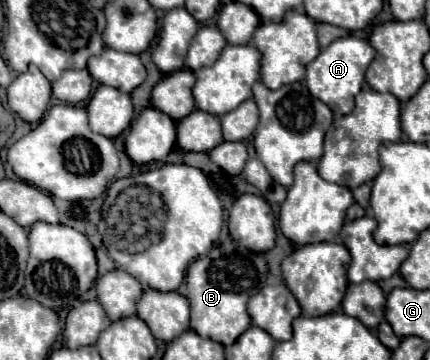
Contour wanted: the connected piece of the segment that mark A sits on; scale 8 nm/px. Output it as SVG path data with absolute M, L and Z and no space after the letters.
M357 36L337 38L337 42L323 48L321 54L313 62L309 62L305 76L307 88L315 98L325 102L335 114L349 114L353 110L355 96L365 82L365 70L373 58L375 58L375 50L367 40Z

